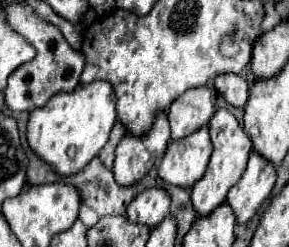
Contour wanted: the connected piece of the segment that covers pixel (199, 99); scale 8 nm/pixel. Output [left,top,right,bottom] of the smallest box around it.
[168,85,216,139]

